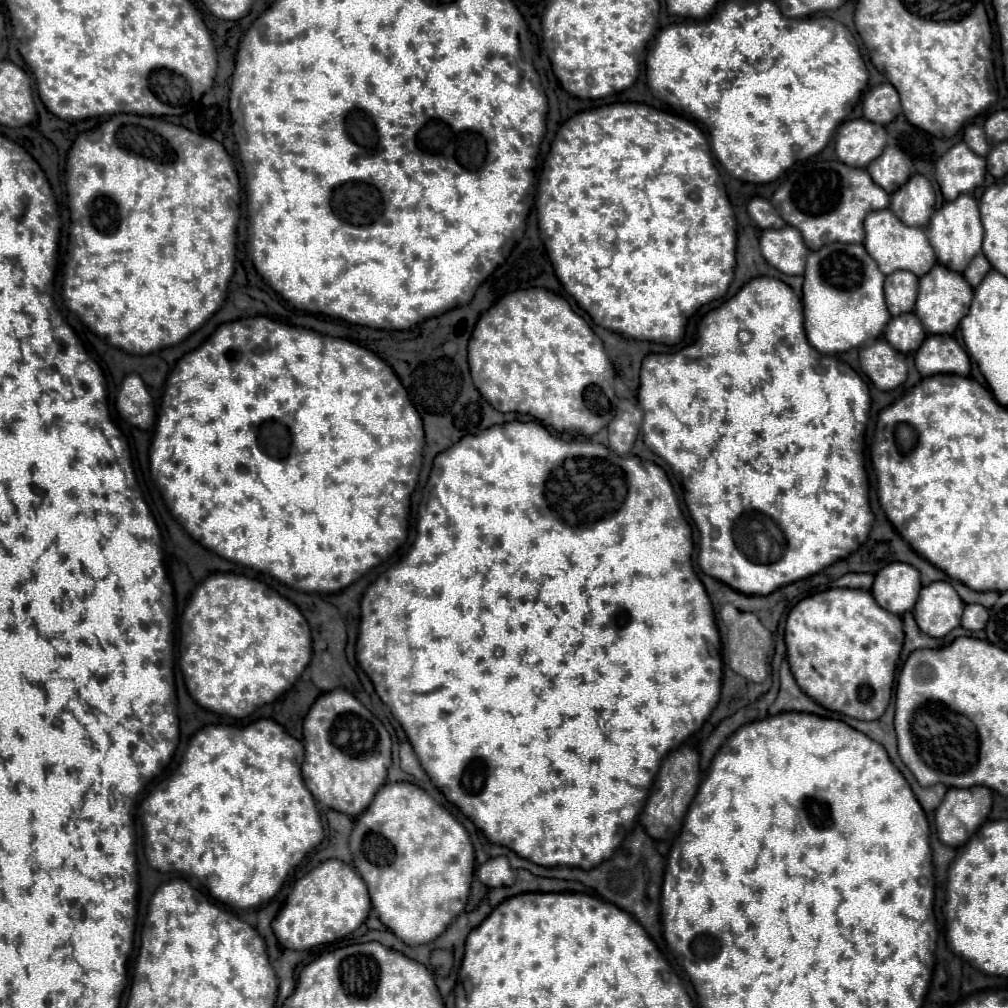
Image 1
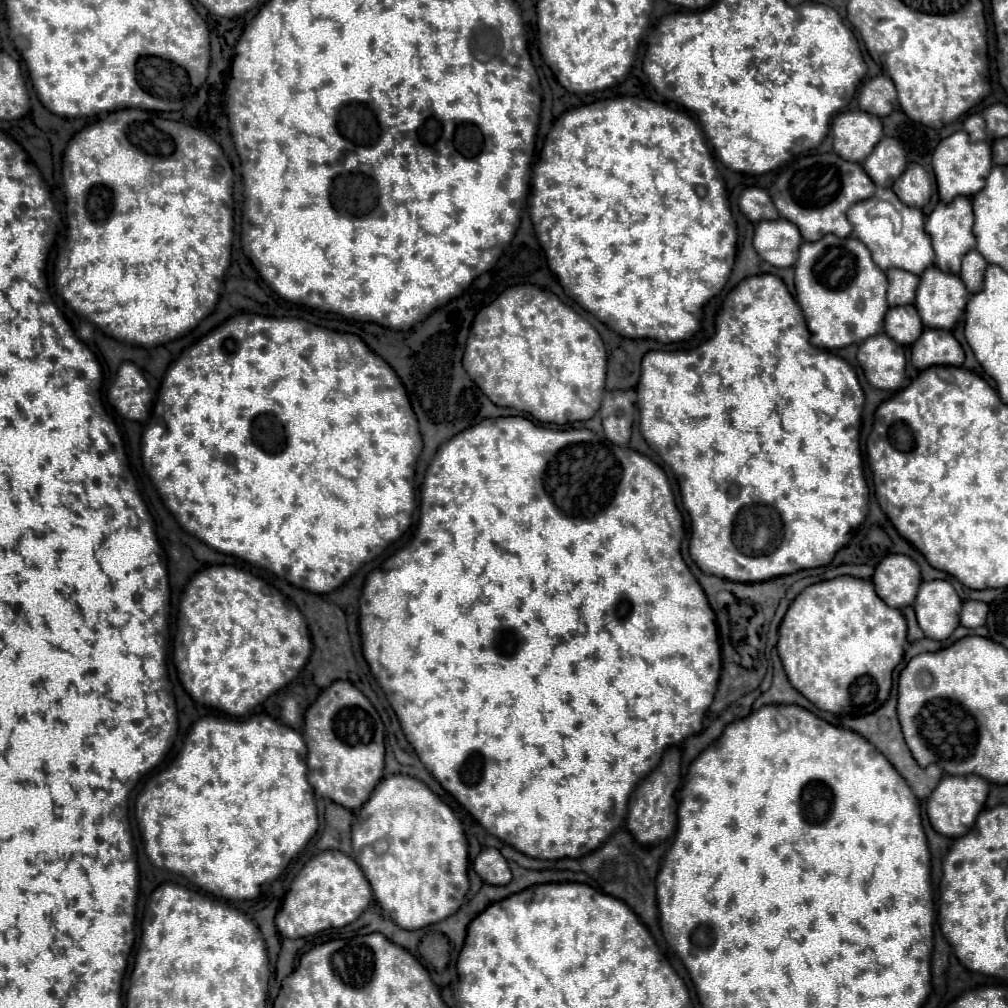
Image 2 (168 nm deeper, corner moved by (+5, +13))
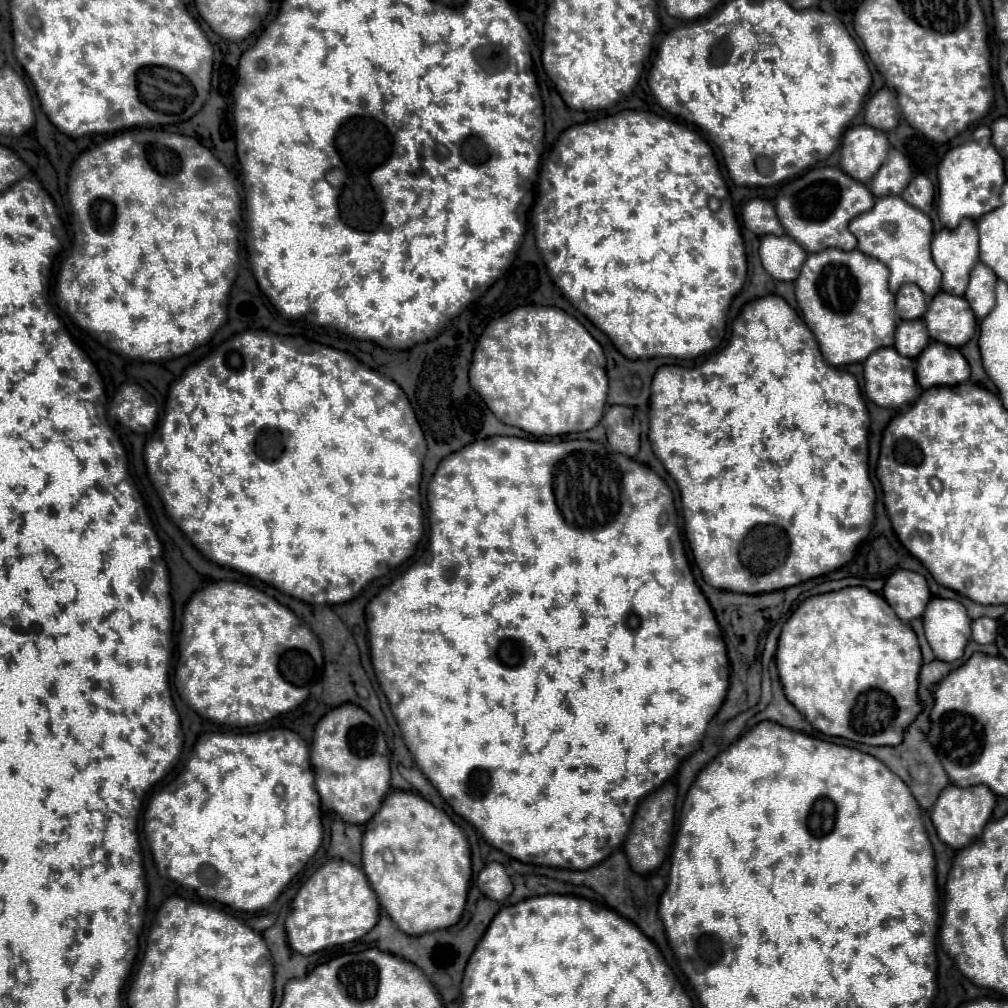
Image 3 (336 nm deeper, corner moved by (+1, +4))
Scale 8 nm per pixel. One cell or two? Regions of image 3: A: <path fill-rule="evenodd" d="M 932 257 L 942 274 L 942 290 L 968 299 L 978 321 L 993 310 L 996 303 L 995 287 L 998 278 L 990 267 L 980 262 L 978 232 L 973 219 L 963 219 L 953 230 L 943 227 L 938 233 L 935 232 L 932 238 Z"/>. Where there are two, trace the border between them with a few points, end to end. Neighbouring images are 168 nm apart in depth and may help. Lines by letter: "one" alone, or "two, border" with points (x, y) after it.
A: two, border (979, 262), (970, 270), (964, 295)

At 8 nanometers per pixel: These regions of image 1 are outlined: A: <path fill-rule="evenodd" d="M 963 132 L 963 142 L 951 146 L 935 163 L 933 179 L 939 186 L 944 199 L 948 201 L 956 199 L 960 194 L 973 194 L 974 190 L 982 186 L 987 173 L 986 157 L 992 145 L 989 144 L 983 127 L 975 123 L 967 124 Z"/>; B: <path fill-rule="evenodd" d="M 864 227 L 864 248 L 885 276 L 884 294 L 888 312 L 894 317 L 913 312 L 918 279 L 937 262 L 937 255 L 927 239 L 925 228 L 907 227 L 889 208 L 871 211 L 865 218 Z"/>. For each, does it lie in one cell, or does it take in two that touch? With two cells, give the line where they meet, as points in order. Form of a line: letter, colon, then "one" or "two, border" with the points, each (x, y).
A: two, border (963, 142), (976, 154), (985, 158)
B: two, border (885, 276), (893, 270), (905, 269), (910, 270), (918, 278)

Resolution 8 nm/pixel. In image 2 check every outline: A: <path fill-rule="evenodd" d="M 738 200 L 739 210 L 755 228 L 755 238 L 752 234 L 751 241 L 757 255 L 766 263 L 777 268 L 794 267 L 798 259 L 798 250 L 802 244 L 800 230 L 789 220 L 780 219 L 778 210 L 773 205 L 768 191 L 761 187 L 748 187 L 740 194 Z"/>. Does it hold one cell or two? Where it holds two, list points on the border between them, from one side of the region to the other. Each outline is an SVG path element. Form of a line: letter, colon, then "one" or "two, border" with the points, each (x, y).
A: two, border (779, 219), (770, 220), (763, 218), (754, 225)

